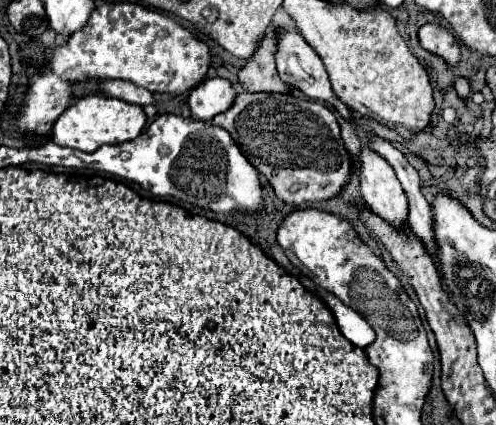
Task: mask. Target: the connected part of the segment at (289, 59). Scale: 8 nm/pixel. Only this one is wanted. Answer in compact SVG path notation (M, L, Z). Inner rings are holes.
M275 27L275 35L277 35L277 51L275 51L275 59L277 59L277 71L281 75L281 79L285 83L289 83L291 87L303 91L305 95L313 97L313 99L321 99L327 101L331 105L335 105L335 109L347 119L351 121L351 111L335 97L335 93L331 91L329 79L327 79L327 71L323 61L319 59L319 55L313 51L313 47L301 37L301 33L297 31L287 31L285 27Z

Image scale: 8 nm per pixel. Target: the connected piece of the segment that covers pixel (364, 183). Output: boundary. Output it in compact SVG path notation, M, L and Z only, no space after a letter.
M369 147L357 155L359 189L365 203L391 225L401 227L407 223L407 197L391 165Z

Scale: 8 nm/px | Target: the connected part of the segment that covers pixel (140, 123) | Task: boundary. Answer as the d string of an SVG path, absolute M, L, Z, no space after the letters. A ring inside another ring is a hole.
M87 95L87 97L81 97L77 103L69 105L61 113L61 117L53 125L51 139L61 147L93 153L101 145L133 141L143 131L145 123L147 123L147 117L141 105L131 105L127 101L105 97L105 95Z

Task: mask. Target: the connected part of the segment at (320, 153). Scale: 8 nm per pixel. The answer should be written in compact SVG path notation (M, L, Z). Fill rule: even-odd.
M237 93L233 105L215 115L213 123L227 129L233 141L239 145L243 155L249 159L259 173L267 177L277 197L291 205L301 205L307 201L321 201L335 197L349 177L349 155L339 135L339 125L335 115L321 103L311 103L297 99L293 95L279 93Z

